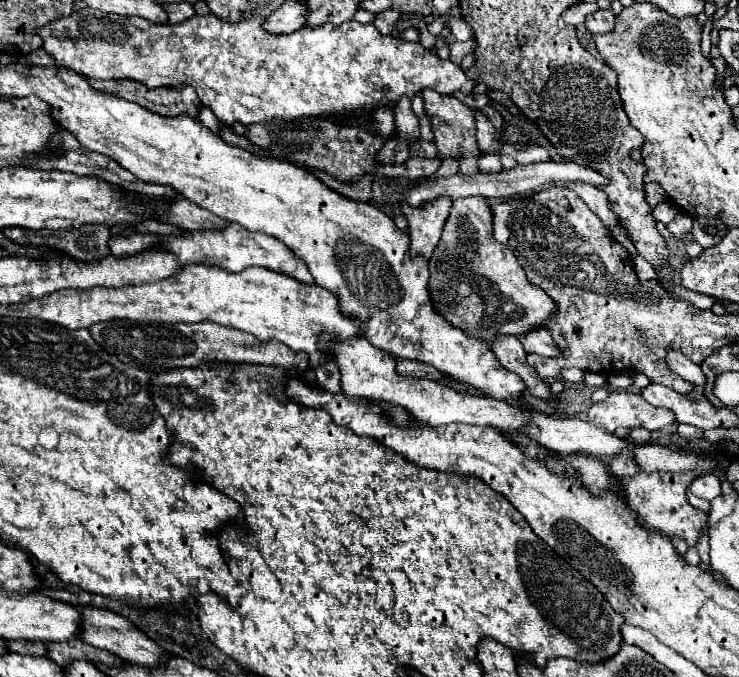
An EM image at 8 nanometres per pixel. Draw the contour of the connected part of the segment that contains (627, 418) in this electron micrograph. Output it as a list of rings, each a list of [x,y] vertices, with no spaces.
[[[615,390],[605,402],[593,404],[589,408],[589,422],[609,432],[615,432],[621,426],[643,426],[647,430],[661,430],[675,422],[675,414],[665,408],[649,406],[637,392]]]

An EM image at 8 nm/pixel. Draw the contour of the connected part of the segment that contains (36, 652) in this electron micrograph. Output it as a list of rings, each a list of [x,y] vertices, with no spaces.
[[[7,642],[9,652],[29,654],[29,656],[45,656],[47,644],[45,642]]]

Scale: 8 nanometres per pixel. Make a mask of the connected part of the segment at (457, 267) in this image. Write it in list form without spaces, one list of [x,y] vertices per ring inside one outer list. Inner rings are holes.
[[[481,196],[457,198],[453,202],[451,214],[443,228],[443,236],[429,260],[429,268],[431,268],[433,300],[437,302],[437,310],[449,322],[461,326],[467,334],[471,332],[487,342],[491,342],[491,338],[495,338],[497,334],[517,336],[533,326],[545,326],[545,320],[555,310],[553,300],[541,288],[529,284],[515,254],[505,244],[499,244],[493,238],[493,210],[491,204]]]

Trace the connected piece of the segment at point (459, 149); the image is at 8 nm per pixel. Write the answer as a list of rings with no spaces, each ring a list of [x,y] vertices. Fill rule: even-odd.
[[[431,88],[423,90],[423,100],[425,100],[425,112],[431,116],[431,126],[435,134],[435,146],[437,146],[437,158],[455,158],[463,160],[459,166],[457,174],[477,174],[479,172],[479,148],[475,140],[475,118],[469,106],[465,106],[461,100],[457,100],[451,94],[437,94]]]

